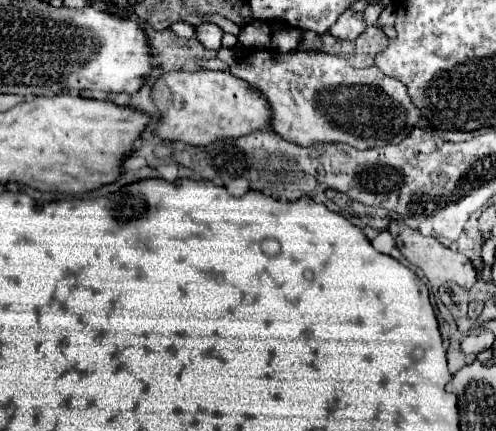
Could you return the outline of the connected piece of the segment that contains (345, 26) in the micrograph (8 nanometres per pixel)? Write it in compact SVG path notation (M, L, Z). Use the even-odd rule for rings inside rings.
M347 10L339 16L339 20L329 28L329 34L335 38L345 38L345 40L355 40L363 30L365 30L365 22L361 12L353 12Z

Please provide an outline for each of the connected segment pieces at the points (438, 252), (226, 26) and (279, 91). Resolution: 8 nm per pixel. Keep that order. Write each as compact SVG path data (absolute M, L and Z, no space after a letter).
M395 220L389 224L389 232L395 236L395 242L397 242L397 248L401 250L401 254L415 266L419 266L423 270L423 274L427 276L429 280L429 286L431 290L435 292L443 282L455 282L459 286L465 286L465 288L471 288L475 284L475 268L471 264L471 260L461 254L461 252L455 252L447 246L443 246L437 238L433 236L423 236L419 230L413 230L409 228L407 224L403 224L401 220Z
M218 14L207 16L207 21L217 24L223 32L230 33L235 36L238 36L241 30L241 27Z
M255 50L229 66L229 72L259 90L271 108L271 130L287 142L309 146L313 142L343 142L357 150L399 144L413 126L419 124L419 110L411 104L405 84L385 76L377 66L351 68L345 58L325 52L277 52Z

